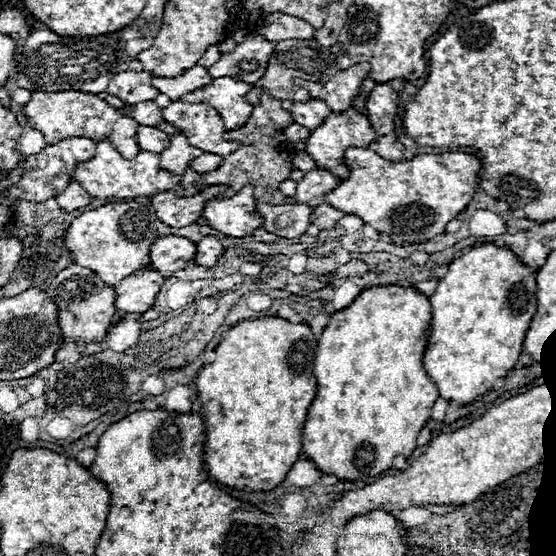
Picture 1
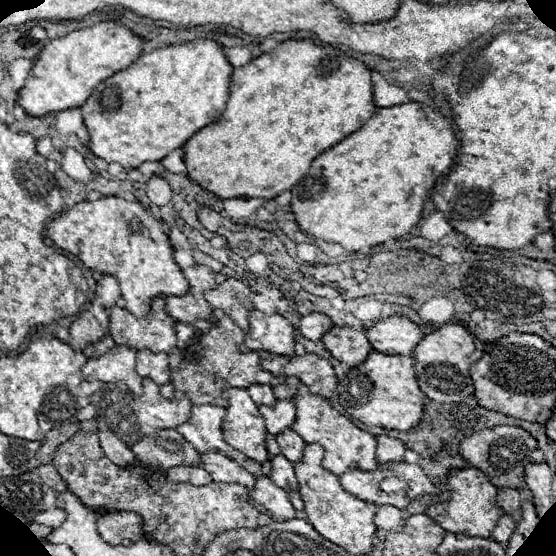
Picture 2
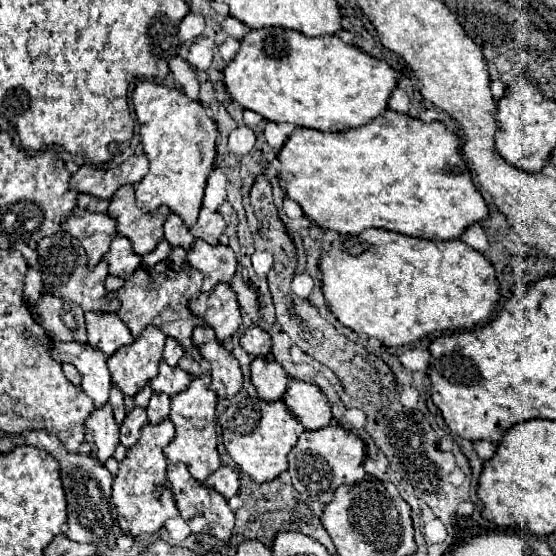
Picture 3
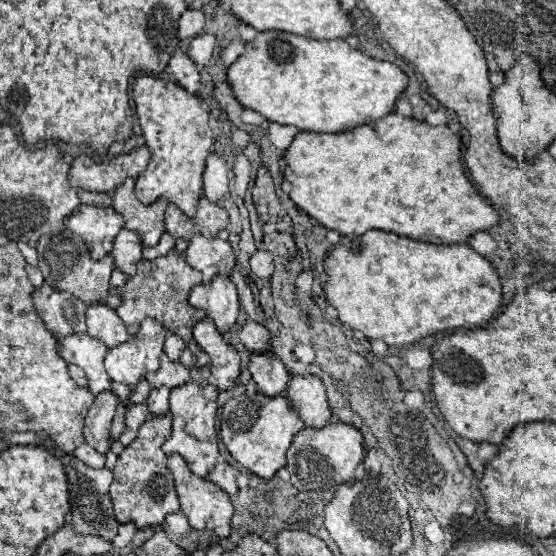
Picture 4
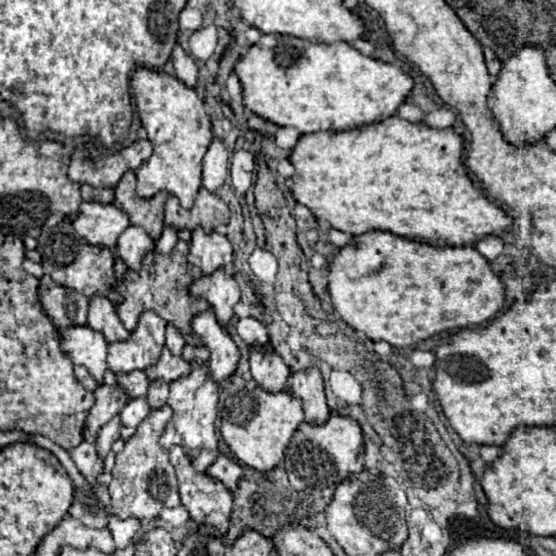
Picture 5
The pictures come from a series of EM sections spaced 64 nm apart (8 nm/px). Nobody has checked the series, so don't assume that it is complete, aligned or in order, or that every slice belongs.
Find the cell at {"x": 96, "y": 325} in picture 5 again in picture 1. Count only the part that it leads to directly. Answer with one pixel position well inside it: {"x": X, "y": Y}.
{"x": 229, "y": 98}

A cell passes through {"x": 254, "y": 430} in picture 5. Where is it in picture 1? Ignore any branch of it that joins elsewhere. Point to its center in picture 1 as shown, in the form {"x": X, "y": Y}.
{"x": 114, "y": 241}

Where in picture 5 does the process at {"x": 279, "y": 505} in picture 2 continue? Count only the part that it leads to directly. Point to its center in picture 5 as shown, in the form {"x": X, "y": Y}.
{"x": 110, "y": 401}

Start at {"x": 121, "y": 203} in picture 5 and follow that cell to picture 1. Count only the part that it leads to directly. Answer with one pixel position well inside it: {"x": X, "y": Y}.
{"x": 326, "y": 145}

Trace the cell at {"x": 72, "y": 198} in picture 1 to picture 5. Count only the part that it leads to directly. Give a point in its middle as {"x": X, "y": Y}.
{"x": 227, "y": 471}

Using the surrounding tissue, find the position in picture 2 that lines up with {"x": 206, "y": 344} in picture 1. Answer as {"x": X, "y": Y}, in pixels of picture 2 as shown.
{"x": 379, "y": 255}

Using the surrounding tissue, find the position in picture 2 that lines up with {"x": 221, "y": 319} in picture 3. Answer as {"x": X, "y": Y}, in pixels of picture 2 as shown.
{"x": 269, "y": 332}

